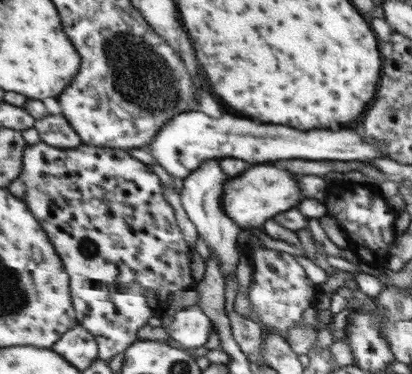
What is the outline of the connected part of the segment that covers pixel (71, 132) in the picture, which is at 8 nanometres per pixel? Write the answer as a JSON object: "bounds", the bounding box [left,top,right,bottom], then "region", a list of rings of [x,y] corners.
{"bounds":[36,115,84,149],"region":[[[49,115],[39,119],[36,128],[41,132],[43,142],[55,148],[73,149],[84,144],[81,135],[73,129],[65,115]]]}

